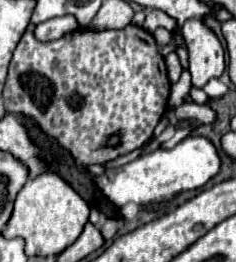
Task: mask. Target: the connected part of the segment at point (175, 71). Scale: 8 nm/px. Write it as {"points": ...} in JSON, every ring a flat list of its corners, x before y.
{"points":[[171,51,171,53,165,57,165,63,167,63,167,71,169,71,171,83,177,83,179,77,181,77,181,71,183,71,183,67,181,67,181,63,179,63,179,59,177,59,177,53]]}

